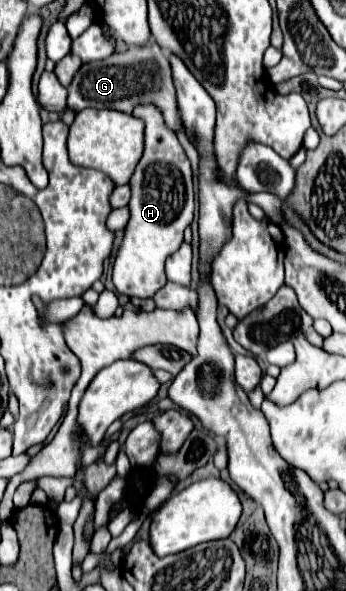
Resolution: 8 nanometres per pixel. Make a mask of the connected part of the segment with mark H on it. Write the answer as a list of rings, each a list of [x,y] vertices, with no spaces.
[[[138,106],[132,112],[144,120],[144,152],[128,182],[130,186],[130,220],[124,228],[124,240],[116,252],[112,280],[120,294],[152,298],[168,278],[164,272],[166,258],[184,242],[184,230],[194,218],[194,182],[190,160],[174,136],[164,126],[162,114],[156,106]]]

